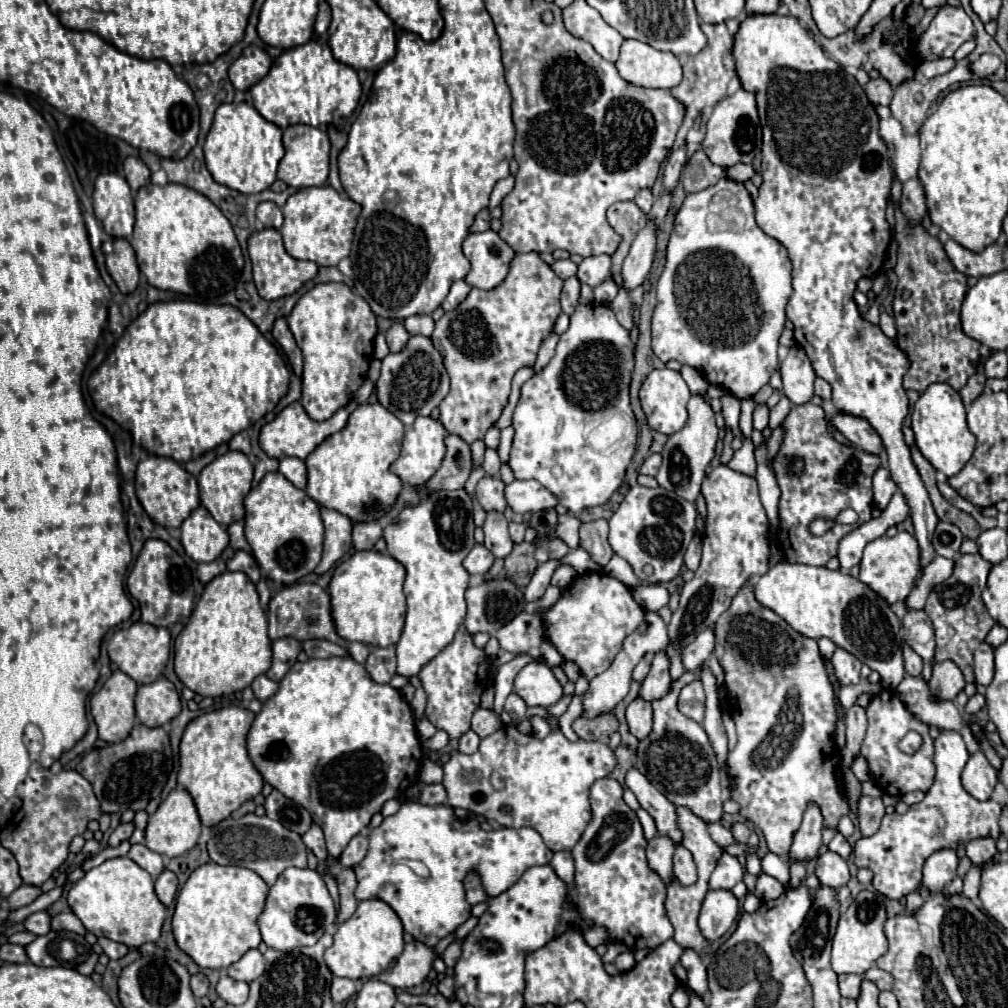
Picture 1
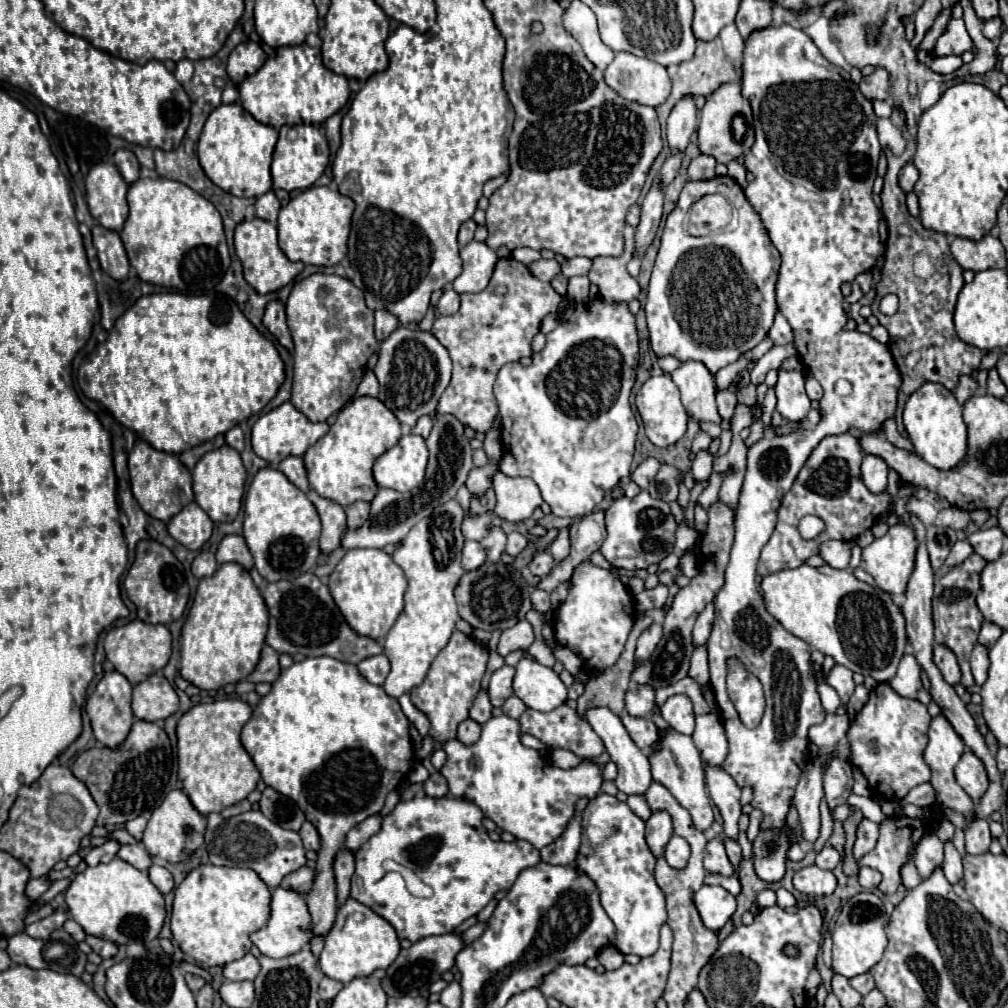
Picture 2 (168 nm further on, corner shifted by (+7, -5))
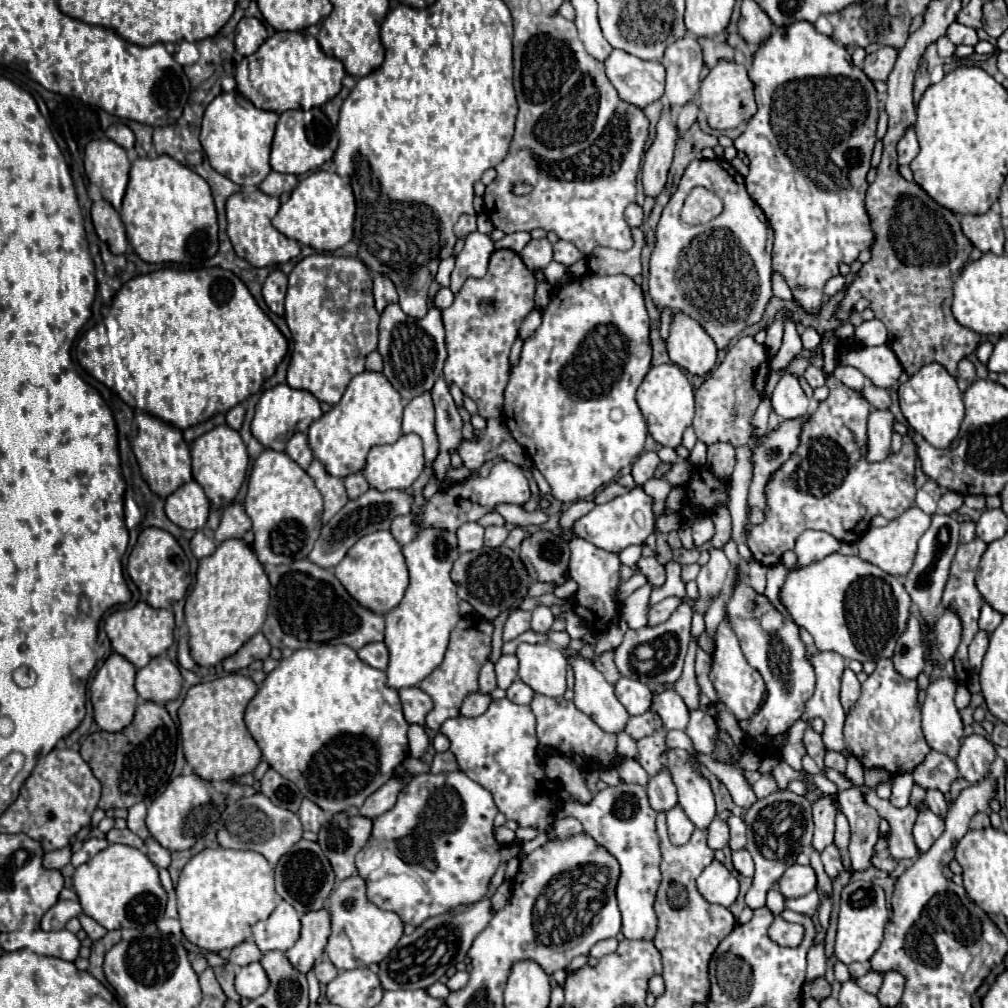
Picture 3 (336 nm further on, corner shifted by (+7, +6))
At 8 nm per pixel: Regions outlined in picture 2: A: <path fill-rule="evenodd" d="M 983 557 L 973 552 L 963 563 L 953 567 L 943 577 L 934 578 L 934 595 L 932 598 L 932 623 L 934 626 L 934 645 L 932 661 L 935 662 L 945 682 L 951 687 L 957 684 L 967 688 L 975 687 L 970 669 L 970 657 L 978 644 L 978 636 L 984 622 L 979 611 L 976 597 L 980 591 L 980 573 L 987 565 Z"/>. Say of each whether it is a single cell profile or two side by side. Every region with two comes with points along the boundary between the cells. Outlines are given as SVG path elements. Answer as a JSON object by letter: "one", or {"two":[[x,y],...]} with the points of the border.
{"A":{"two":[[934,643],[938,642],[945,645],[954,654],[961,674],[960,683]]}}

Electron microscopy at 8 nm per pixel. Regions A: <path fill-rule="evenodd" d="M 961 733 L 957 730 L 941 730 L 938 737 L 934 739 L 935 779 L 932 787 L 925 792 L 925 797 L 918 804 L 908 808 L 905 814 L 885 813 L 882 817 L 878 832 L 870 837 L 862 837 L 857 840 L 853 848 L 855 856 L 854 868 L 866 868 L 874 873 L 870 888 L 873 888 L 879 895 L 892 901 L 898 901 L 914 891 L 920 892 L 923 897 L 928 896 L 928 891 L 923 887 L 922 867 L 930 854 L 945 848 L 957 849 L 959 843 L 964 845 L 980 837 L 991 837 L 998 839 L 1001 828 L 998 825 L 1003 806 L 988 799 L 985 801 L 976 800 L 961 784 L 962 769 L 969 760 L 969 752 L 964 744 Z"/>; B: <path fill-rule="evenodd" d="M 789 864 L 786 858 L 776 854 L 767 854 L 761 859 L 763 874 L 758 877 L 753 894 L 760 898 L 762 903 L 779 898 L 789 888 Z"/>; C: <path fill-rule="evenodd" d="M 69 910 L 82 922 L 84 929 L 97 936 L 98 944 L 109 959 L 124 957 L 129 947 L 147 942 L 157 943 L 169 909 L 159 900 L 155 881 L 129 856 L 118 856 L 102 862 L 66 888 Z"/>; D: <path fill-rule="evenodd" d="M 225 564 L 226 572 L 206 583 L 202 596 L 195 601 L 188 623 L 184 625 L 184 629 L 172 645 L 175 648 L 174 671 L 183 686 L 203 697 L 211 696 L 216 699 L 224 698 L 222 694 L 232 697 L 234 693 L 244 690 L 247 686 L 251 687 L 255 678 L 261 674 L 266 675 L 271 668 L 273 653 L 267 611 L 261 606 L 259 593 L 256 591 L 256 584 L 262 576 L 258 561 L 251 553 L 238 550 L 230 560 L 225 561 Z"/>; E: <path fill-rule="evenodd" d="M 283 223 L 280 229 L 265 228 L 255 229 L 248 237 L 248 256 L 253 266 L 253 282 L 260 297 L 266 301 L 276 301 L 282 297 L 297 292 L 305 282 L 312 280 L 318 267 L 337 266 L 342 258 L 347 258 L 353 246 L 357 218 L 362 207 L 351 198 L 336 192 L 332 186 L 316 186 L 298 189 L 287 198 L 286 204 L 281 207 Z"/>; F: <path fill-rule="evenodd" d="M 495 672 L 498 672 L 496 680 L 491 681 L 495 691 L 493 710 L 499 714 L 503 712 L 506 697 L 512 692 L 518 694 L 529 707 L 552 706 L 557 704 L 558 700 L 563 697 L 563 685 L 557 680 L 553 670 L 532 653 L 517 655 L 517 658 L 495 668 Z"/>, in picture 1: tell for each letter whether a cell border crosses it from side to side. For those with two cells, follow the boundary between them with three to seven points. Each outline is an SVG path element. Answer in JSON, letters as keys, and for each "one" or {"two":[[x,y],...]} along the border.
{"A":"one","B":{"two":[[763,873],[765,872],[775,877],[786,889]]},"C":{"two":[[98,937],[109,937],[129,946]]},"D":{"two":[[227,569],[240,570],[255,585]]},"E":{"two":[[278,230],[283,247],[287,253],[298,259],[313,261],[318,266]]},"F":{"two":[[536,657],[529,661],[515,675],[513,691]]}}

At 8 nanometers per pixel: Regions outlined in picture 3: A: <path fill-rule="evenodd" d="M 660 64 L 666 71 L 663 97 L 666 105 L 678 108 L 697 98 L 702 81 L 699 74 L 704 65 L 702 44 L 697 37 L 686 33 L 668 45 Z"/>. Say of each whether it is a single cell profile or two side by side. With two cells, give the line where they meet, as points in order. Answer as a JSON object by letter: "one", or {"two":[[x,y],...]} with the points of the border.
{"A":"one"}

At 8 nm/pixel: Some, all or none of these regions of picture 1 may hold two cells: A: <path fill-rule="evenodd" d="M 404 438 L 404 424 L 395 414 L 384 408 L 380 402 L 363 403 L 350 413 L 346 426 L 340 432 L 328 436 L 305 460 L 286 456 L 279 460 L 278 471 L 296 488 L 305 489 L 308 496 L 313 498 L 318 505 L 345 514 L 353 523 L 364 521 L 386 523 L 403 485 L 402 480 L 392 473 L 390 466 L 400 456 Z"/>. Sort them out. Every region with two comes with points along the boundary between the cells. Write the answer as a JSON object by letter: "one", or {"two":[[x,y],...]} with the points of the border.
{"A":{"two":[[305,460],[306,474],[306,488]]}}

